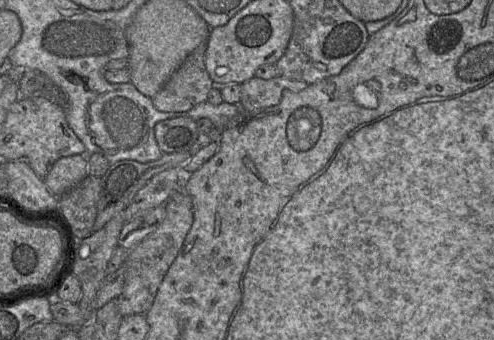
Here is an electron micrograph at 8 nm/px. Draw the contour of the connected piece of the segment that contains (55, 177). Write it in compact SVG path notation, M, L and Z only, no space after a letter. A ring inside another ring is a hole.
M85 154L62 157L50 168L44 183L52 194L59 197L88 175L87 165Z

